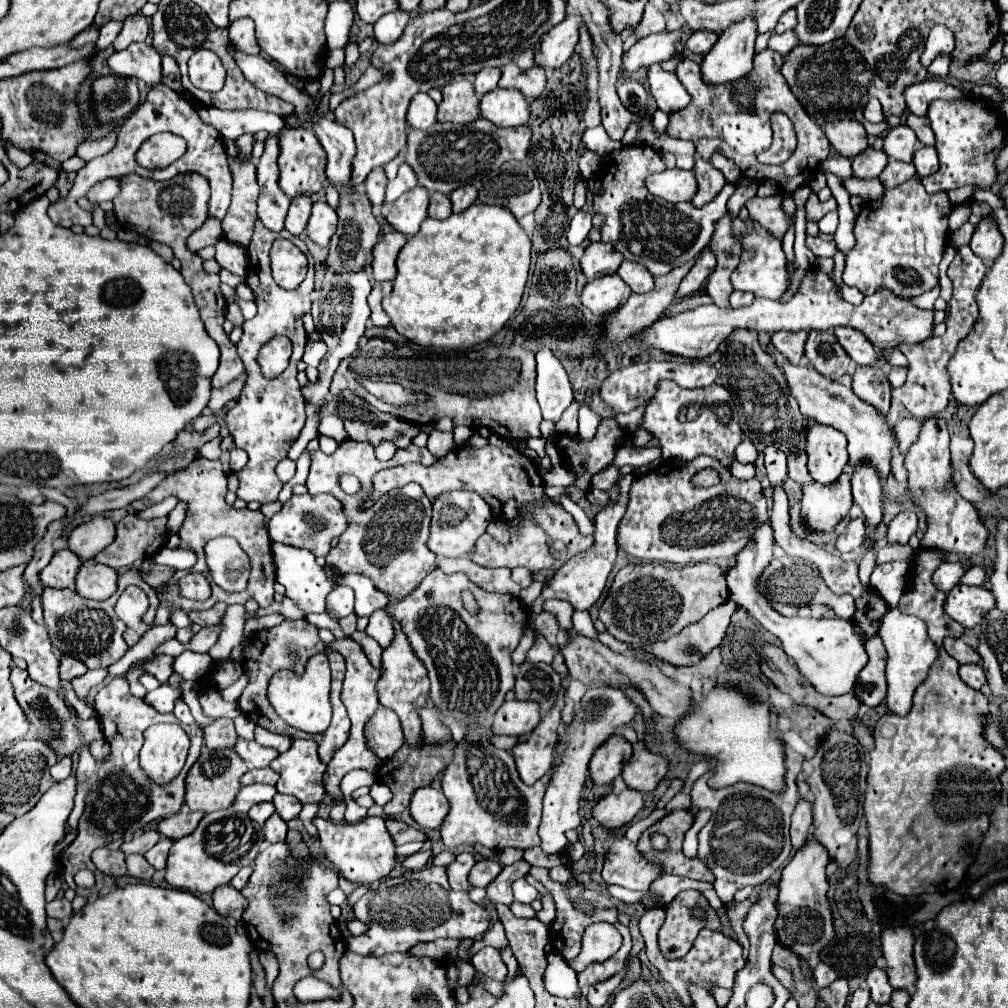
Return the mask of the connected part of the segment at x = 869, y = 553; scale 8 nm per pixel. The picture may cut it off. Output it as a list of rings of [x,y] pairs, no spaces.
[[[870,548],[870,550],[866,550],[866,554],[864,554],[864,558],[862,558],[859,564],[858,571],[860,581],[866,588],[870,588],[870,575],[874,568],[876,568],[876,552]]]

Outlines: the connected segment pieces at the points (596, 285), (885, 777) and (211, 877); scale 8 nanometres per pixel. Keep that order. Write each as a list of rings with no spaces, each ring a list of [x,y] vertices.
[[[610,274],[604,278],[598,278],[594,282],[588,282],[582,290],[582,304],[594,314],[594,316],[606,316],[610,312],[616,312],[630,296],[628,284],[620,280],[618,274]]]
[[[920,548],[910,564],[910,580],[904,590],[898,610],[904,614],[918,616],[926,622],[930,638],[936,642],[940,654],[938,660],[930,666],[926,680],[914,692],[914,706],[906,716],[896,716],[892,712],[880,716],[874,728],[876,746],[870,752],[870,772],[868,772],[868,790],[866,790],[866,820],[870,834],[870,866],[868,876],[872,884],[882,884],[892,892],[902,892],[904,896],[922,894],[922,892],[946,892],[956,890],[970,866],[974,854],[968,854],[962,844],[968,842],[978,846],[986,824],[990,824],[990,812],[998,804],[1000,792],[1000,772],[1004,772],[1004,756],[984,738],[986,718],[990,714],[988,698],[982,692],[966,686],[958,676],[958,662],[946,654],[942,648],[944,638],[960,638],[964,626],[952,620],[944,612],[946,592],[938,590],[932,584],[934,570],[944,562],[940,550]]]
[[[234,808],[206,814],[192,834],[176,840],[170,848],[166,882],[178,890],[212,894],[218,886],[228,884],[232,876],[240,872],[240,868],[254,864],[262,842],[262,828],[254,824],[248,814],[234,812]]]

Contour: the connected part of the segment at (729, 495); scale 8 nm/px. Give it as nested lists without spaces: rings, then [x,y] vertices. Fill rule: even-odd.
[[[696,456],[690,464],[672,460],[632,482],[628,508],[618,526],[618,546],[630,556],[644,556],[646,562],[656,560],[684,566],[702,560],[730,560],[748,544],[750,532],[766,516],[766,498],[758,478],[738,480],[718,460],[710,460],[710,456]],[[704,468],[716,470],[722,482],[708,488],[694,486],[692,476]]]

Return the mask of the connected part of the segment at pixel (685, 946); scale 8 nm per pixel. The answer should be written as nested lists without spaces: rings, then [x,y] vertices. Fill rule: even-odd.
[[[696,890],[680,892],[674,900],[665,906],[666,918],[660,928],[660,948],[662,954],[670,958],[680,958],[692,948],[696,932],[704,927],[720,932],[720,916],[709,905],[704,896]],[[701,908],[706,913],[703,920],[694,922],[691,910]]]

